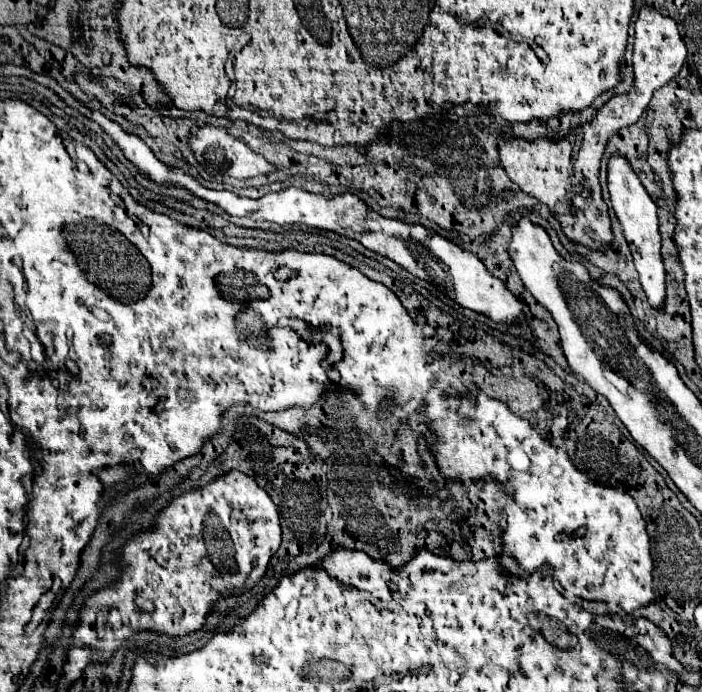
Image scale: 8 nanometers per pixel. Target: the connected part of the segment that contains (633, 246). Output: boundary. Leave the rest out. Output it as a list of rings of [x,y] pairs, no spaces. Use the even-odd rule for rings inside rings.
[[[616,153],[608,161],[608,191],[610,191],[612,209],[614,209],[620,225],[622,225],[624,237],[626,237],[630,253],[634,257],[634,265],[640,273],[640,283],[642,283],[642,289],[648,297],[648,303],[656,309],[662,309],[664,299],[666,299],[666,283],[664,283],[666,271],[664,271],[664,263],[662,263],[662,255],[660,255],[660,233],[658,233],[656,203],[650,199],[650,195],[642,187],[640,179],[632,171],[628,159],[622,155],[616,155]]]

